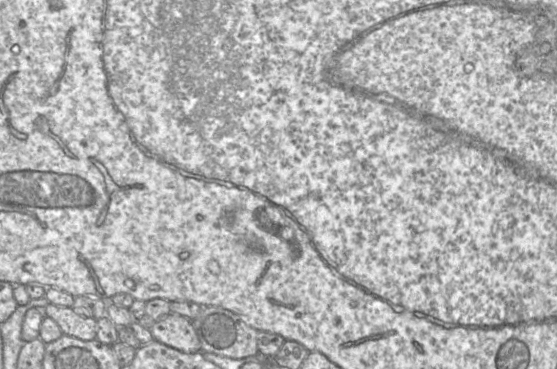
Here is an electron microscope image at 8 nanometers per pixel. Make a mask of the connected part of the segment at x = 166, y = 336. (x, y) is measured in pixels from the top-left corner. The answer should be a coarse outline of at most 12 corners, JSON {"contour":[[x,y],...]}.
{"contour":[[169,313],[149,329],[153,339],[184,353],[201,351],[188,318]]}

